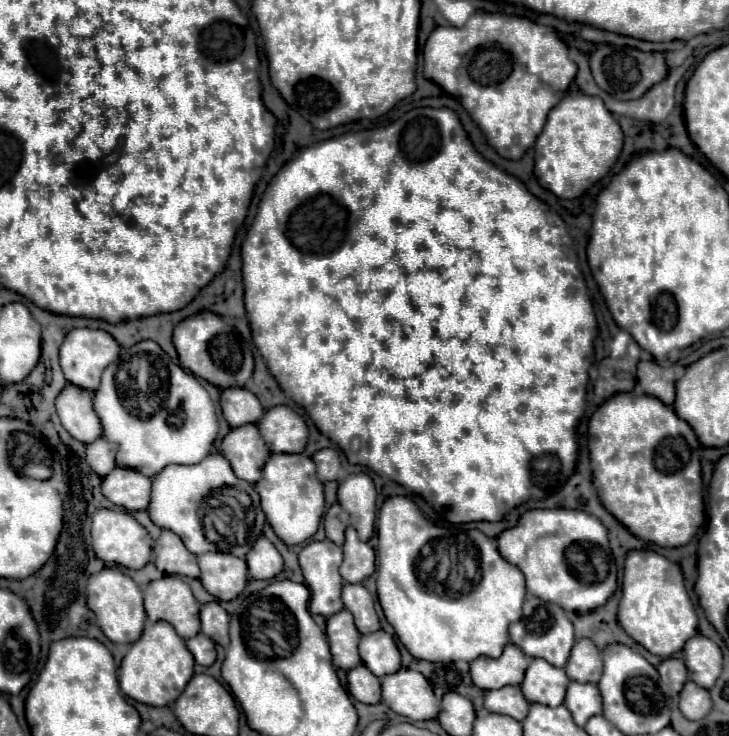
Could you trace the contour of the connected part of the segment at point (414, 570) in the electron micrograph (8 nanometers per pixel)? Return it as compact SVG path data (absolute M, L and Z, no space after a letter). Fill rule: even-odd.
M392 496L388 500L384 500L384 504L378 510L378 602L384 610L386 620L392 624L398 640L406 646L406 650L418 658L418 660L426 660L426 662L472 662L480 656L488 656L488 658L496 658L500 656L500 652L504 650L504 646L508 644L508 626L516 620L520 620L522 616L522 602L526 596L526 586L524 586L524 574L520 572L518 566L510 564L506 558L500 556L498 548L496 548L496 540L488 538L486 534L482 534L480 530L464 530L464 532L456 532L450 528L442 528L436 526L434 522L430 522L424 512L416 506L416 502L412 502L408 496Z

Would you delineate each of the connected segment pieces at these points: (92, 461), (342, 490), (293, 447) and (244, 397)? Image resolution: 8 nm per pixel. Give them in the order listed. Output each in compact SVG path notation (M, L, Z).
M98 438L86 446L86 462L102 478L116 466L114 456L116 456L116 444L106 442L104 438Z
M350 474L338 486L338 502L350 516L360 540L370 540L376 522L376 488L368 474Z
M288 406L266 410L256 426L270 452L304 452L306 448L308 426L304 418Z
M226 388L222 392L220 406L226 422L232 428L244 424L256 424L264 414L264 408L258 402L258 398L246 388Z

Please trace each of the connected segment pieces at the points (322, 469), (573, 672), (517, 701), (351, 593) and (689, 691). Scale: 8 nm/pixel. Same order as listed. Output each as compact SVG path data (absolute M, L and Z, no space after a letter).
M322 448L312 456L316 464L316 476L320 476L322 482L326 480L338 480L340 474L340 458L338 452L332 448Z
M582 638L574 644L570 660L566 664L566 676L576 682L596 684L602 676L602 654L592 640Z
M518 686L512 688L498 688L496 692L486 692L484 708L494 714L504 714L514 720L524 720L528 714L528 700L524 700L524 694Z
M344 584L342 602L344 602L344 608L348 608L354 614L354 624L360 634L370 634L380 630L372 596L362 584Z
M686 682L682 692L680 692L680 712L688 720L702 720L712 708L712 700L708 696L708 690L694 684Z

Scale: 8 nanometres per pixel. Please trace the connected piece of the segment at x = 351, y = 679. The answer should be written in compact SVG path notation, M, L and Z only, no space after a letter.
M364 664L352 668L348 672L348 692L362 704L378 704L380 702L380 680L364 668Z

